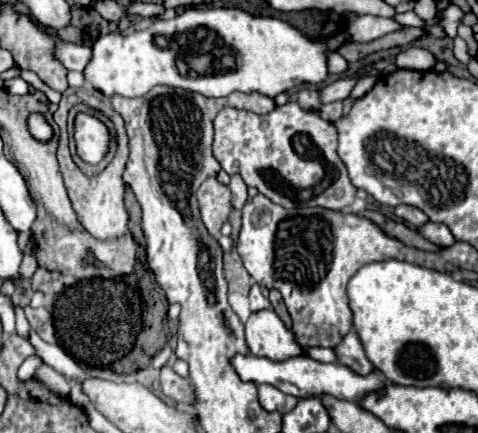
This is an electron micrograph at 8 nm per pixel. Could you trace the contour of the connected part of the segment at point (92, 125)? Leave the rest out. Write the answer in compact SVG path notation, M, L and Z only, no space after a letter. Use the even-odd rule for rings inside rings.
M78 112L74 120L74 142L76 154L84 162L98 164L110 148L110 130L96 116Z

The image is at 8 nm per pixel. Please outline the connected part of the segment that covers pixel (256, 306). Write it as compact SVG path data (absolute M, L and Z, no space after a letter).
M254 284L252 290L250 290L250 310L260 312L260 310L266 310L266 308L270 308L270 302L268 302L268 298L262 296L260 286Z

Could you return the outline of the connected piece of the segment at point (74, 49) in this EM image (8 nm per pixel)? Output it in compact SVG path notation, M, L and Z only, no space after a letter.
M56 40L56 48L54 48L54 58L66 68L66 70L84 70L84 64L88 62L88 56L92 54L92 50L88 46L78 46L72 42L62 42Z

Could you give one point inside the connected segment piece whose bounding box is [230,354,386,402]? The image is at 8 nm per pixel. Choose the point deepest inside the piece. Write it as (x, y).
(302, 377)

